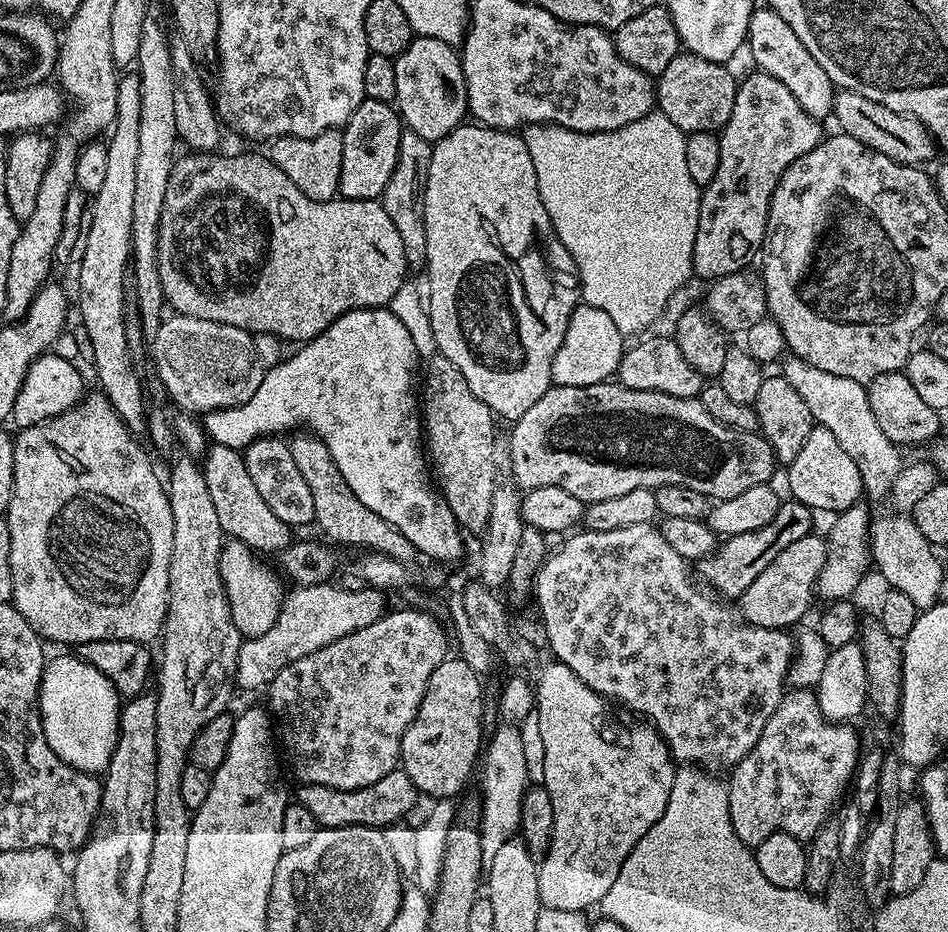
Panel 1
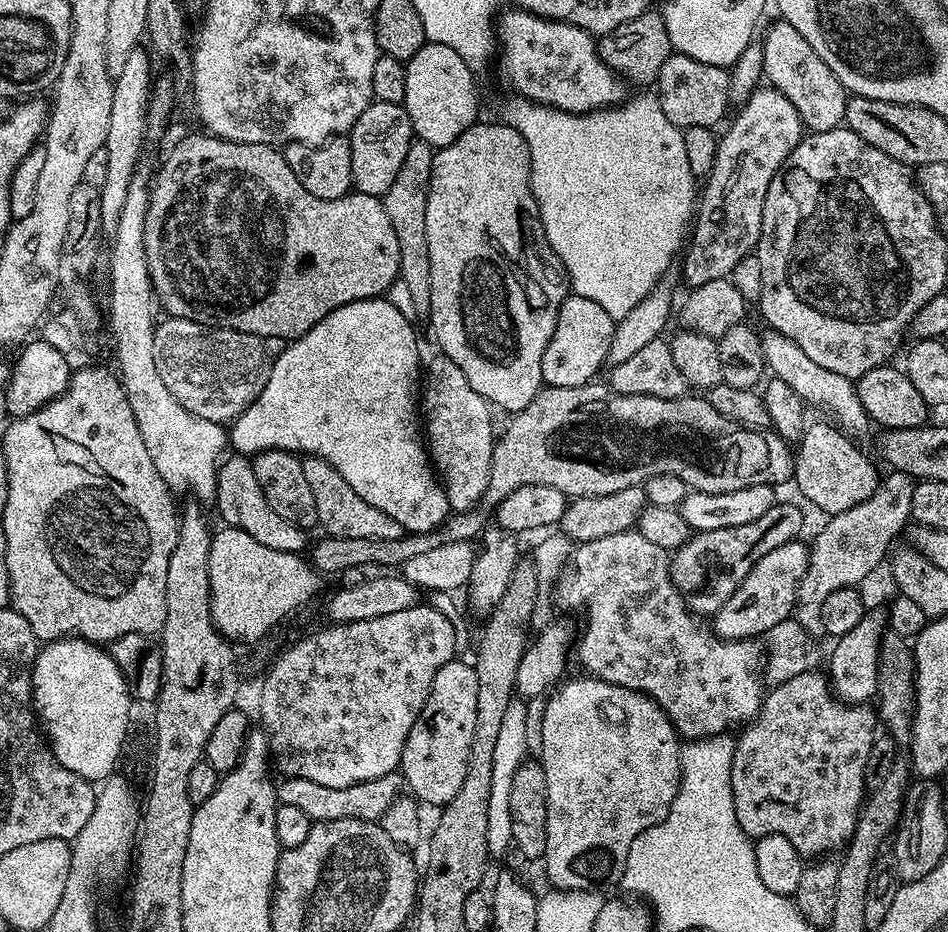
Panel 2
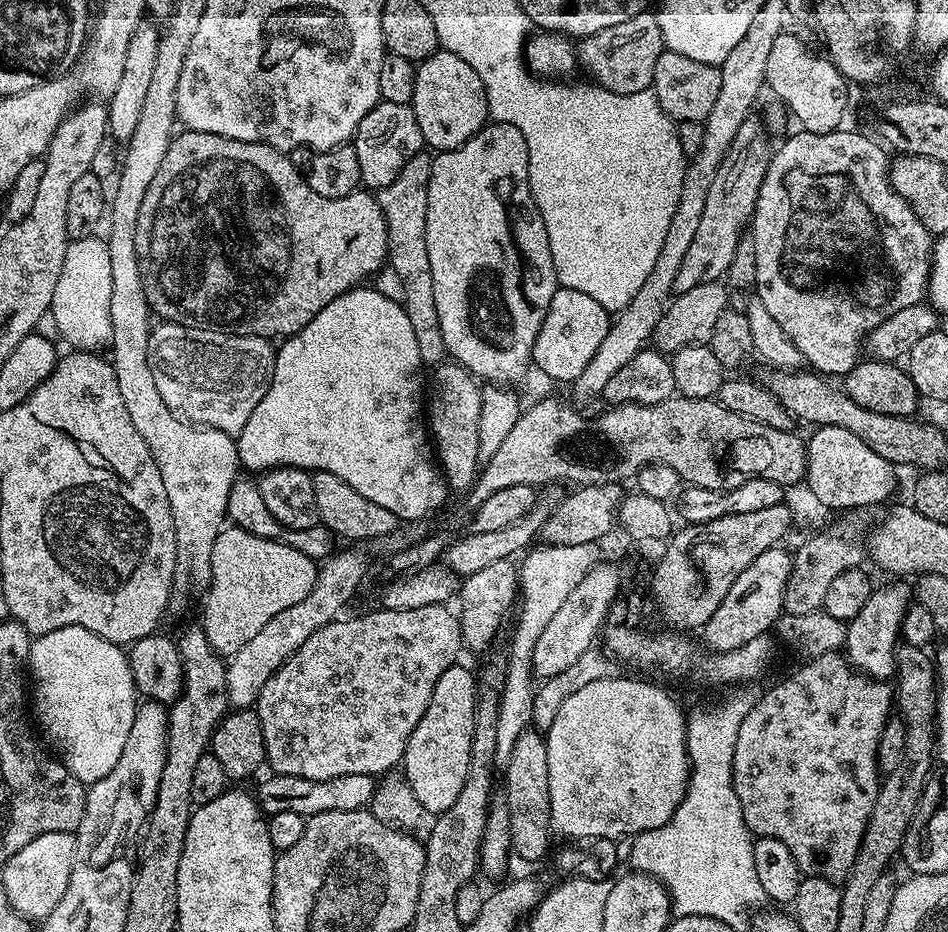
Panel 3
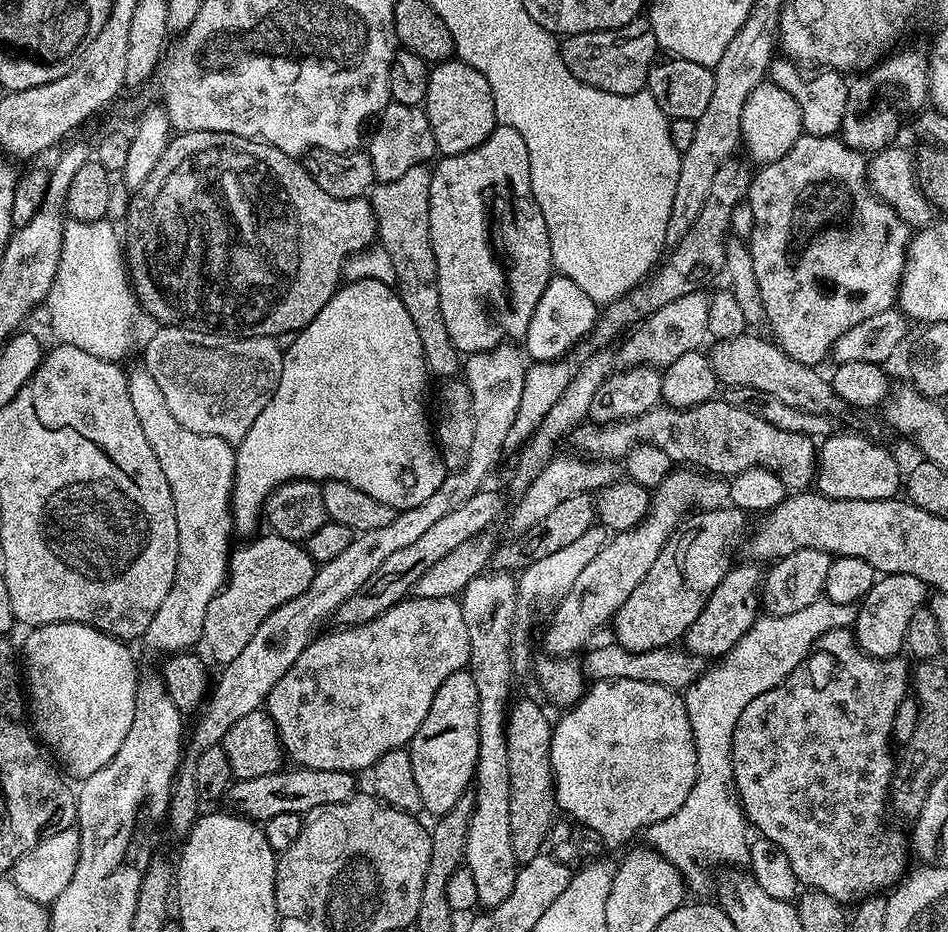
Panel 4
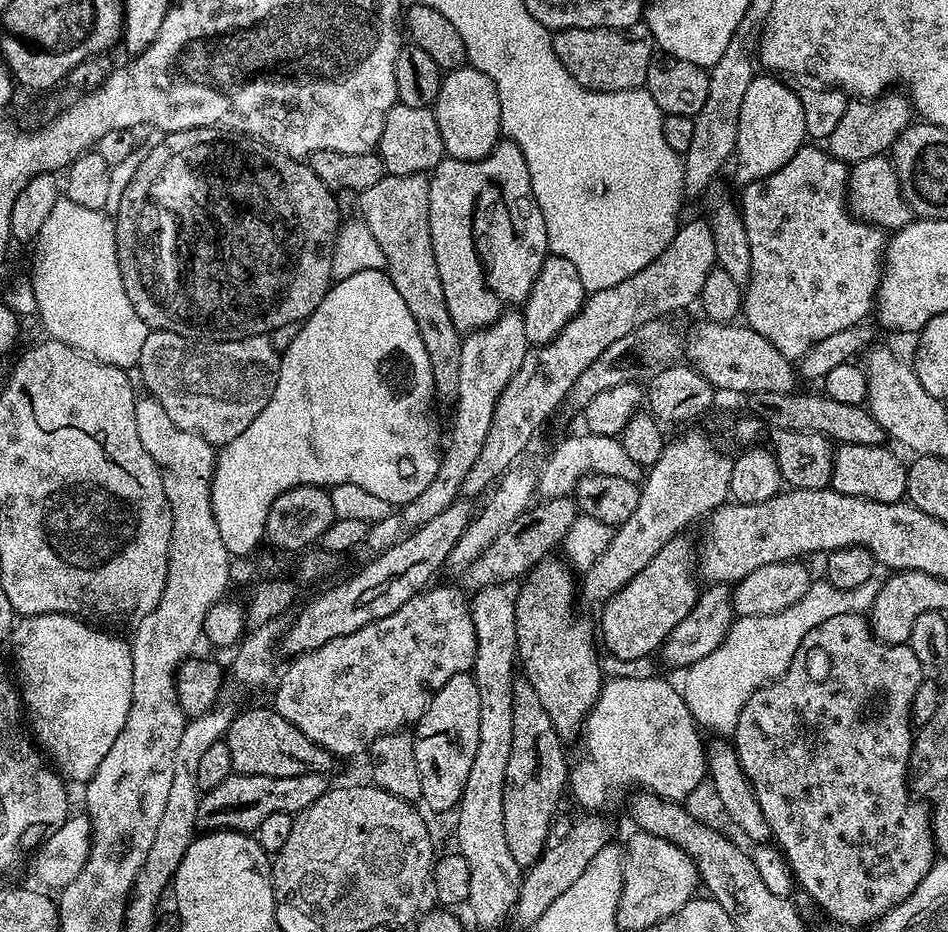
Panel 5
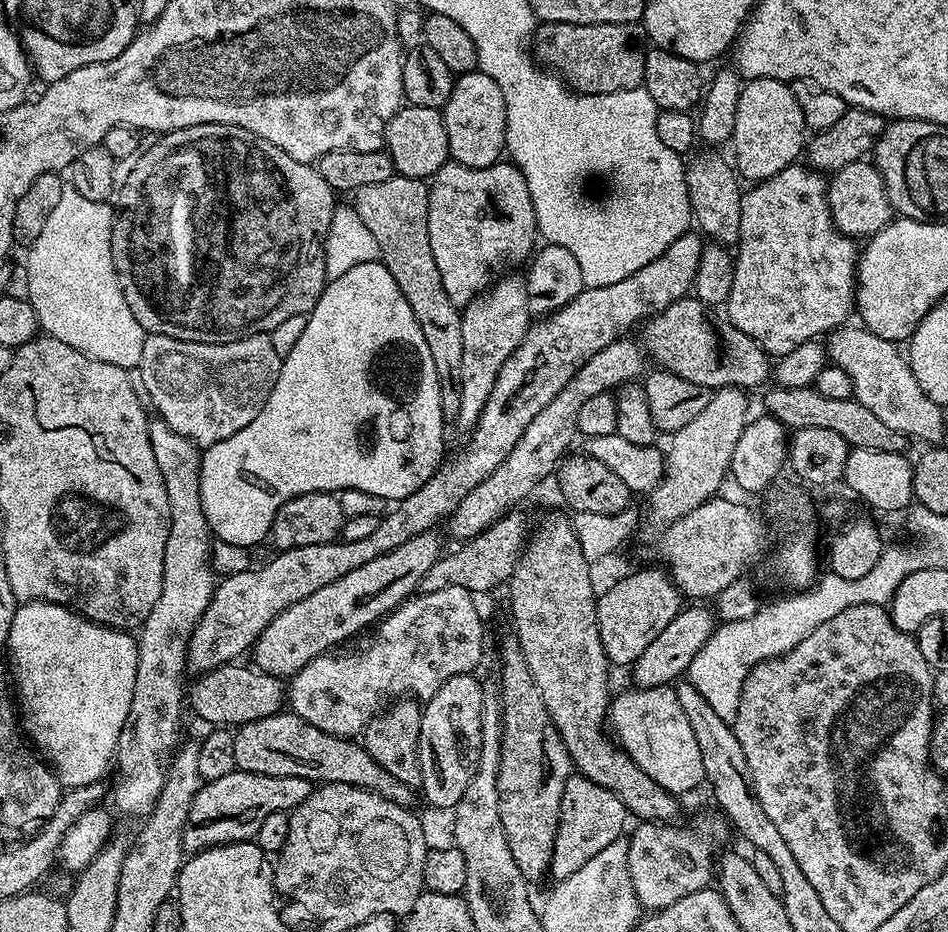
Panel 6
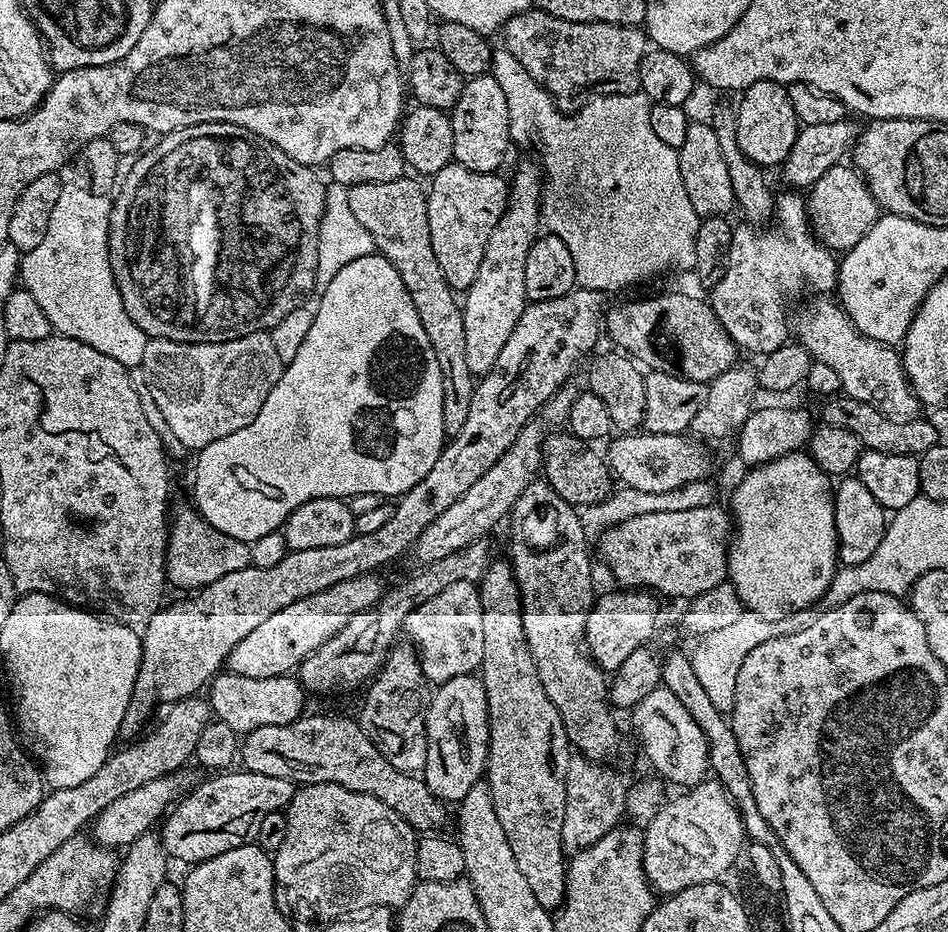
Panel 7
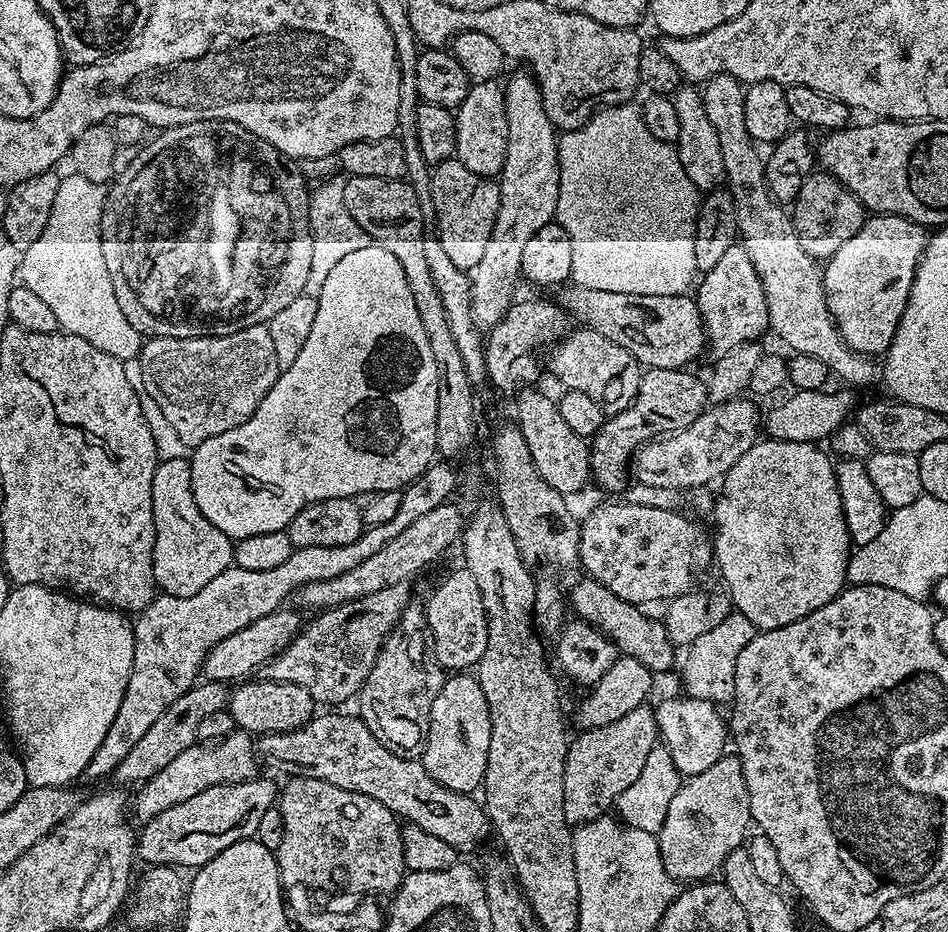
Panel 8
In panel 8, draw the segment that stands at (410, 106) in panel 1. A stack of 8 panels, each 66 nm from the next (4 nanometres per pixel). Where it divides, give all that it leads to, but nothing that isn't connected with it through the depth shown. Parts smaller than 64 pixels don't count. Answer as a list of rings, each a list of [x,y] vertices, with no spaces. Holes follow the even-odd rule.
[[[477,80],[469,87],[466,98],[455,109],[456,118],[456,154],[466,170],[474,170],[474,174],[489,178],[499,177],[502,166],[506,162],[508,149],[508,122],[506,120],[506,102],[504,88],[495,80]]]

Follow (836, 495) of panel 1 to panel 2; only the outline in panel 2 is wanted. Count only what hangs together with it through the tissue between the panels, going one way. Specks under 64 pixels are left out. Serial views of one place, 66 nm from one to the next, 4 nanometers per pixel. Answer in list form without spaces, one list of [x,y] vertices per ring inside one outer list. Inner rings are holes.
[[[809,423],[804,429],[794,448],[796,458],[796,474],[794,485],[816,508],[821,508],[824,514],[835,514],[850,510],[850,506],[858,506],[858,502],[866,502],[882,479],[881,473],[876,473],[872,460],[859,448],[857,441],[846,432],[841,432],[835,424]]]

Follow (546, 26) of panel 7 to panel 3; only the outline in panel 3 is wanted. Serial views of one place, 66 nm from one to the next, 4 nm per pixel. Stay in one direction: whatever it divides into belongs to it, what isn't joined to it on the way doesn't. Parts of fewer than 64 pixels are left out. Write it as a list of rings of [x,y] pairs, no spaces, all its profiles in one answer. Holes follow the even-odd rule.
[[[649,10],[630,18],[630,22],[583,37],[576,48],[576,59],[579,67],[585,68],[599,87],[614,94],[638,94],[651,89],[654,65],[665,50],[658,18],[655,11]]]

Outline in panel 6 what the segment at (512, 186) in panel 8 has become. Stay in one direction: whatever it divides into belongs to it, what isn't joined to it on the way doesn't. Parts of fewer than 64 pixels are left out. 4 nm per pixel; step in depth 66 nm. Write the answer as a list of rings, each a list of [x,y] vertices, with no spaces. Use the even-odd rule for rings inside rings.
[[[504,276],[500,281],[493,283],[487,290],[479,293],[462,312],[462,406],[458,408],[458,414],[454,418],[454,424],[463,434],[471,433],[476,427],[478,418],[486,406],[486,398],[490,398],[490,390],[494,390],[494,382],[506,366],[510,354],[522,342],[522,338],[528,333],[530,327],[530,313],[528,311],[528,291],[524,280],[516,276]]]

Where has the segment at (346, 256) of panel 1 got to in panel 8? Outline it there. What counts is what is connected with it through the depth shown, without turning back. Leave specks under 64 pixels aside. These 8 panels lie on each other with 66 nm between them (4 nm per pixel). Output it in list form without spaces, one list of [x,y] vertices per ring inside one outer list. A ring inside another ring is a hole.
[[[199,120],[180,124],[176,128],[167,129],[161,136],[164,137],[160,140],[160,149],[157,150],[156,156],[149,158],[145,168],[138,169],[129,180],[111,185],[100,223],[102,254],[106,258],[106,270],[110,270],[110,278],[114,282],[114,294],[118,298],[118,306],[122,306],[122,314],[126,314],[126,322],[130,322],[134,330],[138,330],[148,338],[225,336],[250,326],[267,325],[268,321],[274,318],[274,314],[281,313],[290,302],[305,295],[304,287],[315,258],[315,238],[312,233],[311,218],[308,217],[309,181],[299,167],[287,156],[281,156],[279,150],[270,146],[270,142],[250,134],[250,130],[229,120]]]

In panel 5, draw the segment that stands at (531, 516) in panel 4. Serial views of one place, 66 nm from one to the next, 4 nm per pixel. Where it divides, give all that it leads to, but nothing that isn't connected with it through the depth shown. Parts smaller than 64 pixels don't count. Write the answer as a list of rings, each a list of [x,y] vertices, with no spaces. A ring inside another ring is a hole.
[[[568,436],[548,456],[548,461],[538,468],[538,492],[541,497],[556,499],[559,496],[571,497],[576,484],[584,476],[613,476],[639,481],[642,476],[641,465],[630,458],[623,439],[615,436]]]

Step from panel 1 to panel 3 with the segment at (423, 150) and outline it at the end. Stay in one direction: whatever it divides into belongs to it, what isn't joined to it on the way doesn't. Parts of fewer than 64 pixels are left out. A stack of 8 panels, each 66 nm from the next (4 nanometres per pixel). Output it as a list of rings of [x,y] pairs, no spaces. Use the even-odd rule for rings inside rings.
[[[427,151],[414,154],[414,158],[402,166],[402,174],[398,174],[390,186],[379,189],[378,199],[388,231],[387,263],[398,272],[405,286],[403,305],[410,318],[410,326],[414,326],[418,354],[425,365],[435,366],[445,363],[446,353],[442,342],[442,326],[438,326],[438,306],[434,302],[434,282],[426,246],[426,206],[431,169],[432,156]]]

